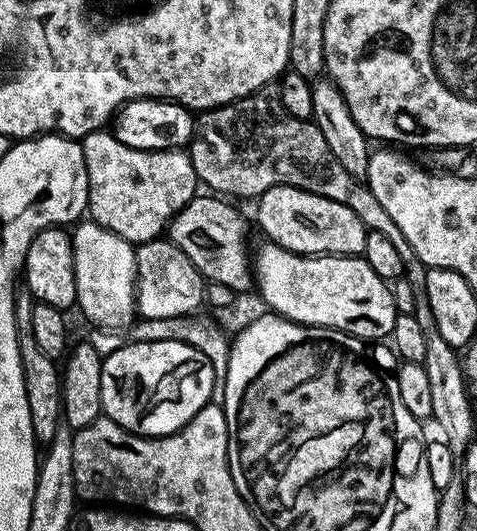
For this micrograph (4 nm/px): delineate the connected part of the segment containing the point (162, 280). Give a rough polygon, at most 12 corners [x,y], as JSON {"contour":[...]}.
{"contour":[[166,237],[134,249],[140,319],[185,318],[205,279]]}

